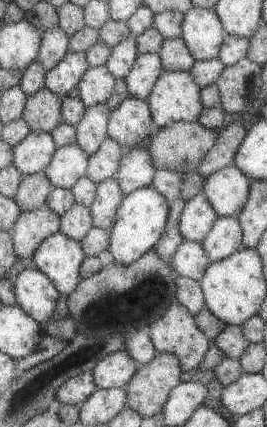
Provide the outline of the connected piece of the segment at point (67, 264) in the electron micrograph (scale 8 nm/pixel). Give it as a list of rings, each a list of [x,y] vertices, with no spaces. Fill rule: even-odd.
[[[57,231],[41,241],[30,260],[35,264],[39,272],[42,272],[49,279],[49,282],[53,284],[57,292],[68,295],[79,284],[79,266],[81,266],[81,262],[85,257],[79,241],[63,236]]]

